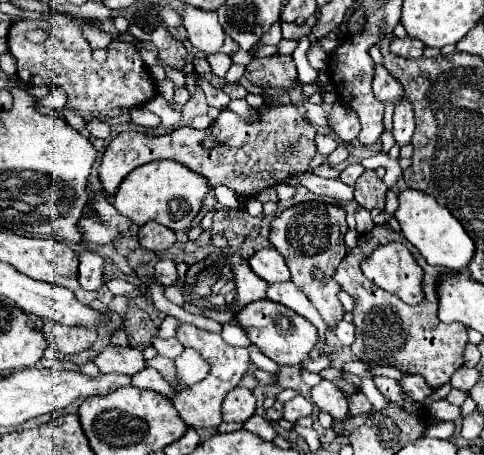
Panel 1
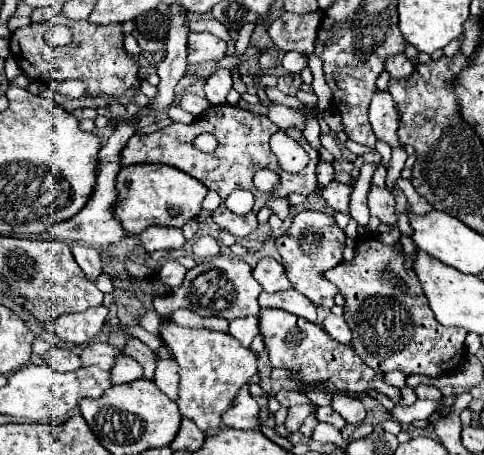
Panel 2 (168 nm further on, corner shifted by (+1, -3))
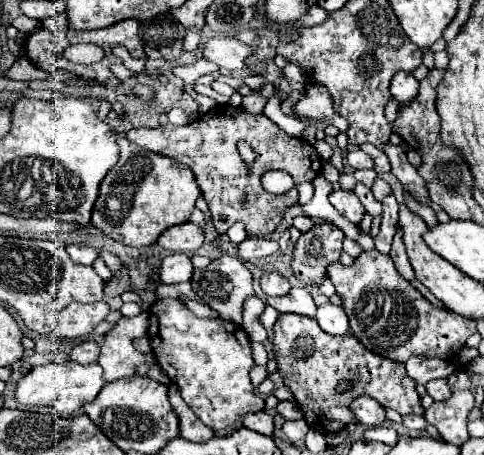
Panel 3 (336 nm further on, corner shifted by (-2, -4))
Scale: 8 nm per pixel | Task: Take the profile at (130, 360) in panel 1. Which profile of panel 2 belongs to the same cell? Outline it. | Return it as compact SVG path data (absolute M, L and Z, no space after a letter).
M89 343L81 353L81 363L83 367L97 365L103 371L111 371L115 355L121 355L121 351L109 343Z

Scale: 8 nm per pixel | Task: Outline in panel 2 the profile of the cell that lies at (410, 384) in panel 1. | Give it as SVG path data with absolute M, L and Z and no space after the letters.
M419 385L419 387L415 387L415 393L417 393L419 399L435 399L435 401L439 401L443 397L441 391L435 385Z

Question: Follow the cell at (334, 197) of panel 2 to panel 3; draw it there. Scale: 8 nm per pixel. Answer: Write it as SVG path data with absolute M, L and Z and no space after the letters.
M334 190L332 194L330 194L330 204L344 216L344 218L348 218L350 222L354 222L354 224L358 224L361 222L362 218L364 218L364 206L362 206L362 202L358 200L358 196L354 194L354 192L346 192L346 190Z

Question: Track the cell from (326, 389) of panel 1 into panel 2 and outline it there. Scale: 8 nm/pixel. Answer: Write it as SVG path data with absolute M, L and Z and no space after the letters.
M333 393L331 407L333 407L333 411L337 411L347 423L357 425L357 423L361 423L361 421L365 419L365 407L363 407L363 403L357 401L357 399L351 399L351 397Z

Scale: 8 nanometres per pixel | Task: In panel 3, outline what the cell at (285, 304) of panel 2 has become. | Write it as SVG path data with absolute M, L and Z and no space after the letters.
M292 288L286 296L268 298L268 304L274 306L278 312L292 312L302 316L314 316L316 304L306 288Z

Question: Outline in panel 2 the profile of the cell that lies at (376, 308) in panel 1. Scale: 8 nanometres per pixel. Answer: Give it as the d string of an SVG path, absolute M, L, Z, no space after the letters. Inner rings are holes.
M371 235L359 237L357 243L353 261L343 261L325 273L345 297L345 321L353 333L353 351L375 371L403 371L405 375L425 375L431 379L453 371L465 355L467 331L437 323L415 271L405 269L403 249L397 253L397 245L387 247ZM381 267L393 267L393 273L407 283L407 291L381 281L377 275Z

